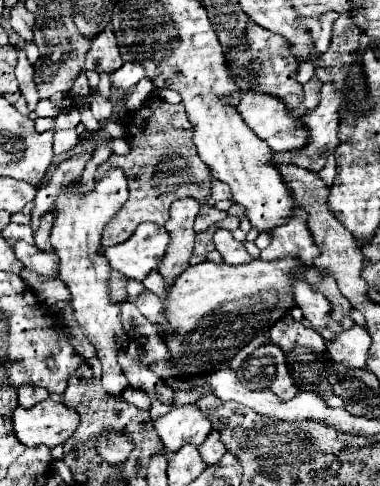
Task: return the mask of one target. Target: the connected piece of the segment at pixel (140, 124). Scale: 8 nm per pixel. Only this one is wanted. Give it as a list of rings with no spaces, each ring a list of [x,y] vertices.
[[[158,97],[148,99],[138,111],[128,115],[126,133],[132,153],[126,156],[112,155],[98,166],[95,173],[95,180],[98,180],[112,167],[120,167],[128,175],[130,189],[130,203],[124,203],[114,219],[110,219],[104,227],[102,245],[118,245],[126,241],[136,227],[146,221],[164,225],[168,221],[168,207],[174,199],[190,195],[204,205],[210,197],[210,169],[202,163],[192,143],[192,125],[182,103],[170,105]]]

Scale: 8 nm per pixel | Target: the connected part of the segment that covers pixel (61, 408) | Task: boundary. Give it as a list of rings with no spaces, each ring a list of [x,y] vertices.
[[[52,399],[40,401],[30,409],[18,405],[12,411],[16,439],[28,447],[60,445],[74,433],[78,423],[80,417],[76,411],[68,409],[64,403],[54,403]]]

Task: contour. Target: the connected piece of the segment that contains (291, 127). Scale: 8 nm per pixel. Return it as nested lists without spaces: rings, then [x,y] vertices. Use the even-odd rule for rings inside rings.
[[[244,93],[236,111],[272,151],[296,151],[308,141],[306,131],[298,127],[298,119],[294,119],[294,115],[286,111],[284,103],[272,95]]]

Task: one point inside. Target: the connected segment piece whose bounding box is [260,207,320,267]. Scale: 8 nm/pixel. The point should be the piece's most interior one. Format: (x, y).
(293, 238)

